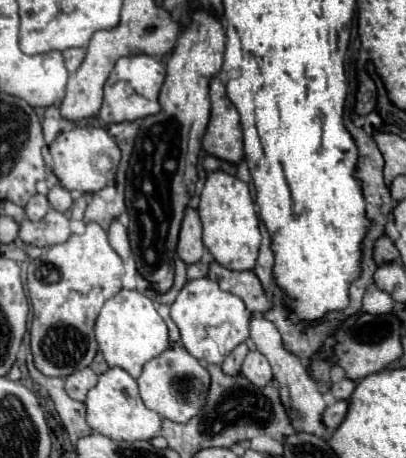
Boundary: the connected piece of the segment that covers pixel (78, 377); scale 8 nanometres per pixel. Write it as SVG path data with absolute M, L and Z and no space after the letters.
M87 367L87 369L81 369L81 371L75 371L71 373L67 379L65 379L65 391L71 399L77 399L77 401L85 401L85 395L87 391L95 385L97 381L97 375Z

